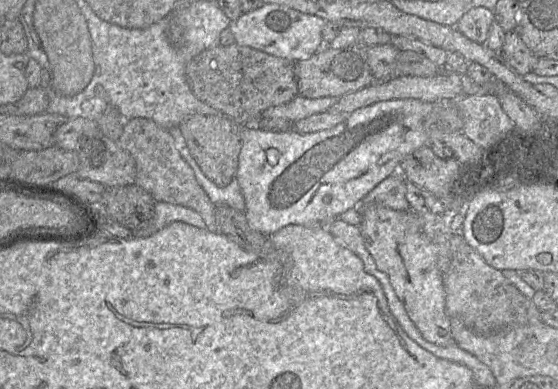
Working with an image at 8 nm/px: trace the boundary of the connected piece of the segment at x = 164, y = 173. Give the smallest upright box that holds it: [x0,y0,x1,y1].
[117,118,216,231]

